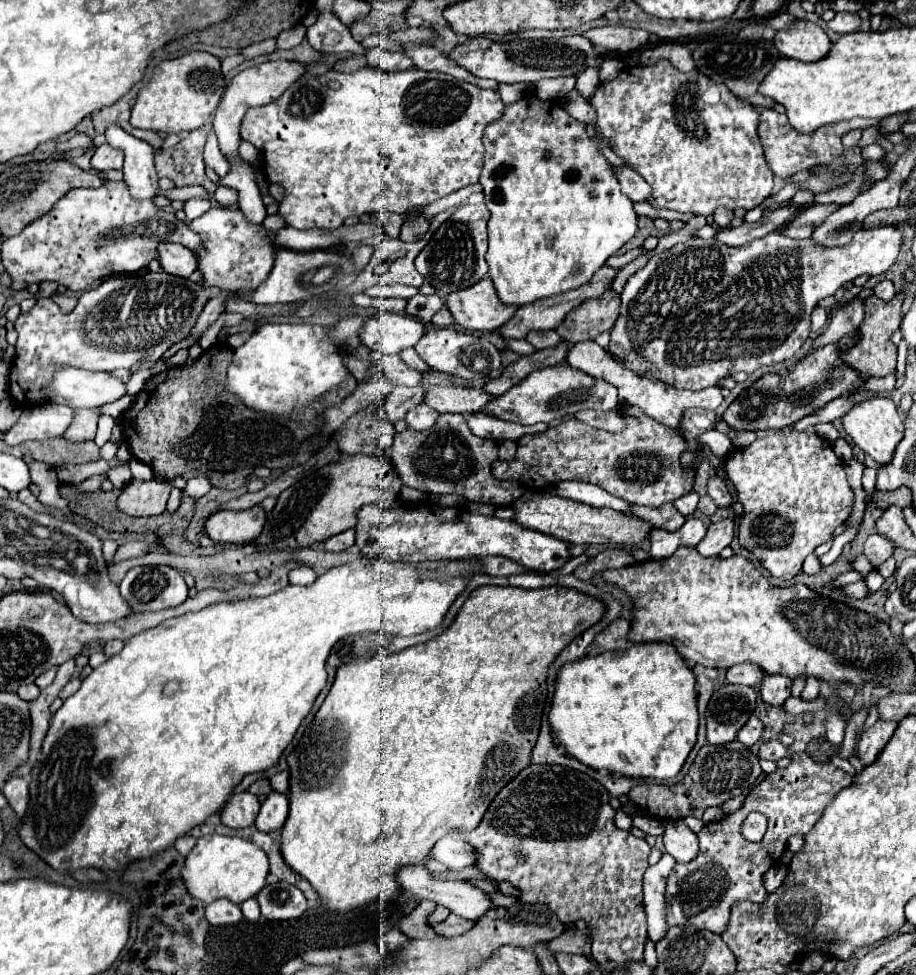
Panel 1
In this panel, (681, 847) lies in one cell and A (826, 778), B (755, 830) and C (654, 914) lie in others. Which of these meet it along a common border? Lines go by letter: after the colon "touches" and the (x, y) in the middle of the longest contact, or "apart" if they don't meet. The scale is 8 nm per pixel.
A: touches (695, 856)
B: apart
C: touches (671, 856)

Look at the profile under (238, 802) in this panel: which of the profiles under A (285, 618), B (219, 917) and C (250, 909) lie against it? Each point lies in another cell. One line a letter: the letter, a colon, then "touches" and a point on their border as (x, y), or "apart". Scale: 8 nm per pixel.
A: touches (226, 801)
B: apart
C: apart

